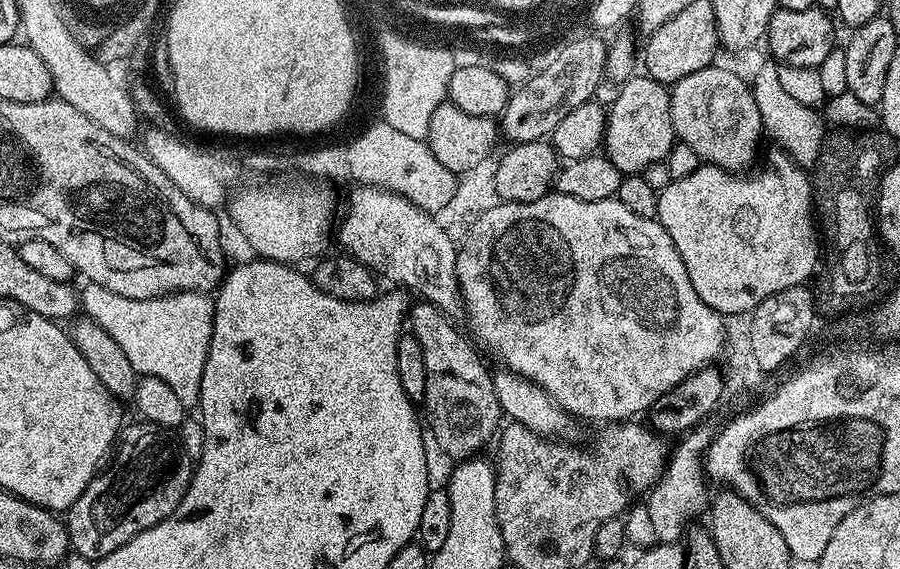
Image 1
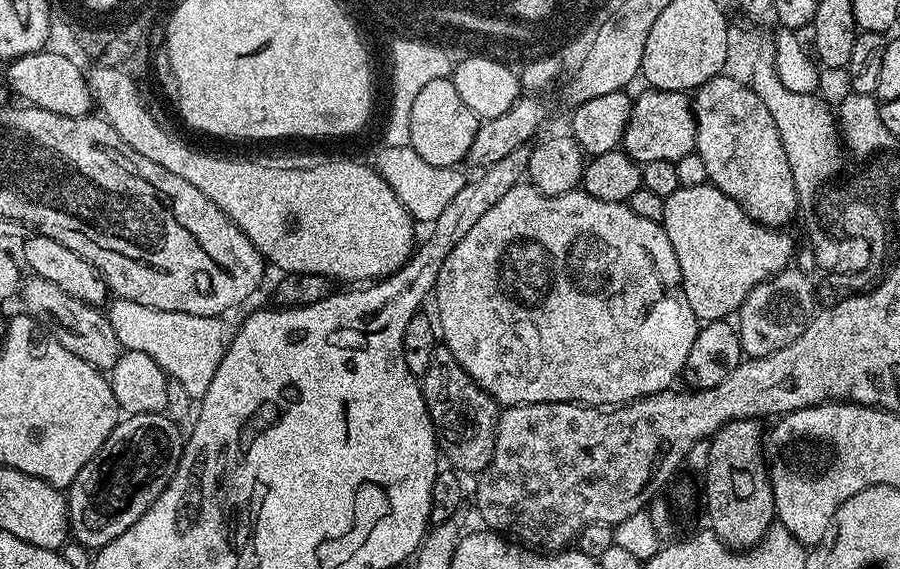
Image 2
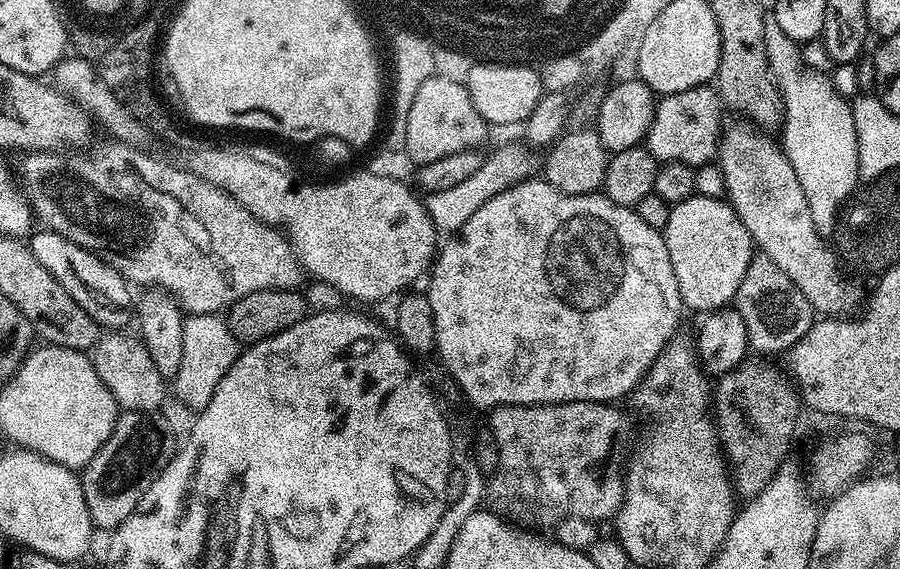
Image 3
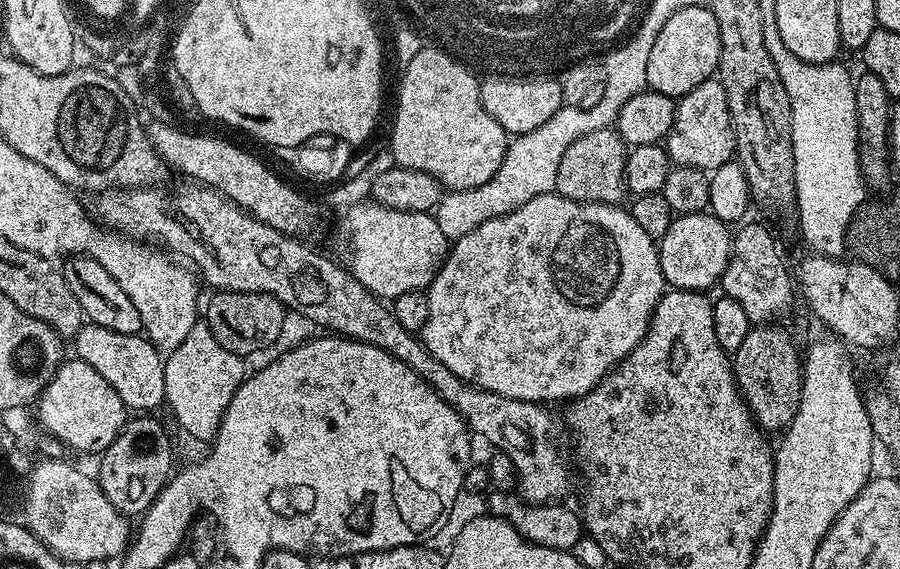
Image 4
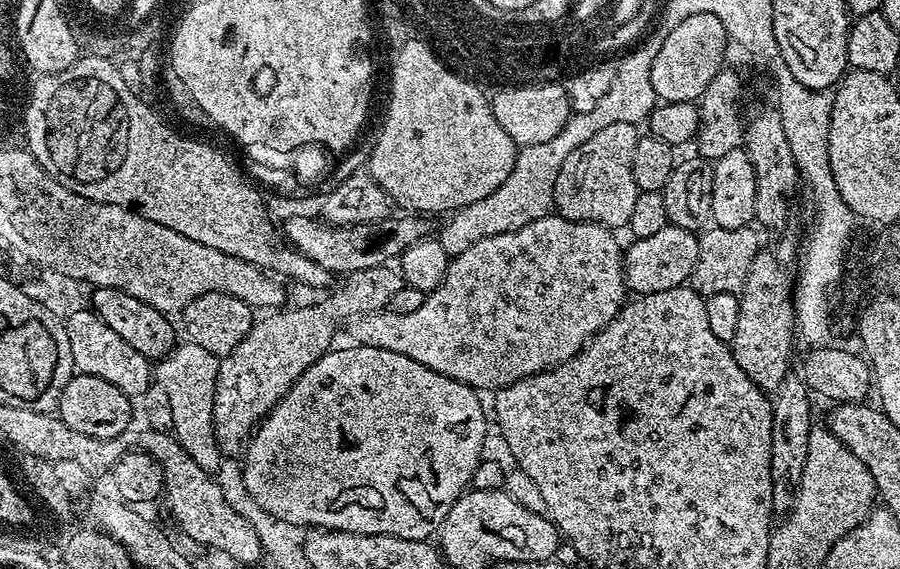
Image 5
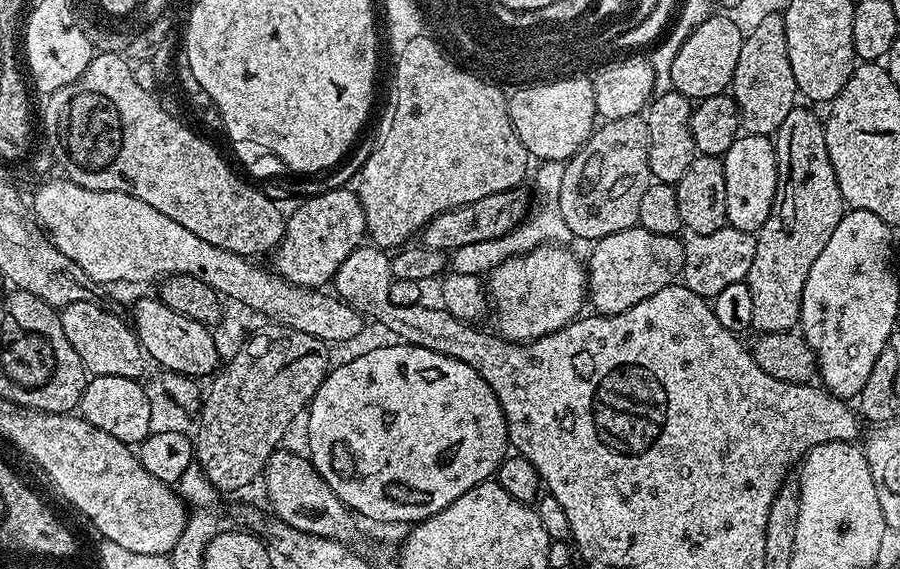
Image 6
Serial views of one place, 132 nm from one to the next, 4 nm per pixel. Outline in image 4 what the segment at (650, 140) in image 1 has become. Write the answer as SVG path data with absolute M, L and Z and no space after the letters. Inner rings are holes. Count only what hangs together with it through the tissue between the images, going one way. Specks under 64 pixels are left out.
M719 78L698 82L694 90L676 100L676 113L666 137L666 147L673 165L697 168L709 174L733 159L736 150L735 130L732 128L726 91Z

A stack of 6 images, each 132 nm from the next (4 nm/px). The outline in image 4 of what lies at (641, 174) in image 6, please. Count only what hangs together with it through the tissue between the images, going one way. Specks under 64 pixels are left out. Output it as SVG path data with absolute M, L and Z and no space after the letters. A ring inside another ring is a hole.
M615 127L594 130L594 134L578 138L578 142L573 142L570 150L562 154L562 162L558 162L556 192L574 202L619 205L623 201L620 199L626 196L624 171L629 151L629 145Z

